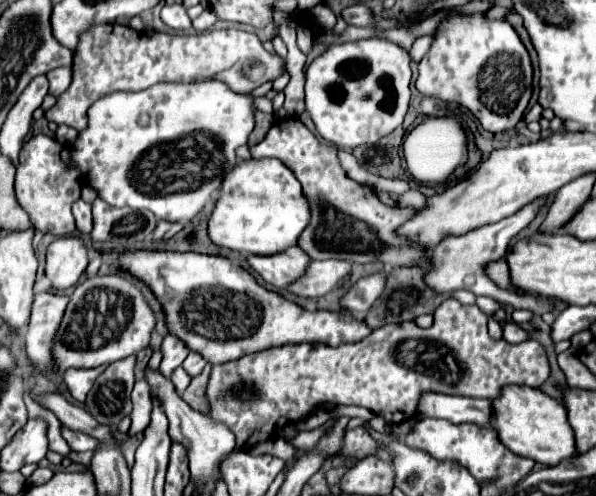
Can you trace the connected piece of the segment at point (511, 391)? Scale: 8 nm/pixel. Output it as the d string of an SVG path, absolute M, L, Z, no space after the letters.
M504 386L500 390L500 398L492 400L492 422L490 428L496 430L496 436L500 442L516 452L518 456L532 458L546 466L556 466L564 458L576 456L576 444L572 428L568 426L566 410L560 404L560 400L550 398L538 388L530 386Z

